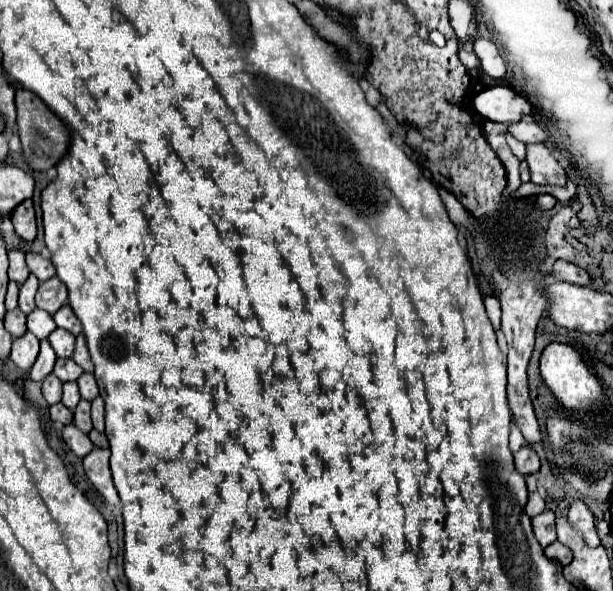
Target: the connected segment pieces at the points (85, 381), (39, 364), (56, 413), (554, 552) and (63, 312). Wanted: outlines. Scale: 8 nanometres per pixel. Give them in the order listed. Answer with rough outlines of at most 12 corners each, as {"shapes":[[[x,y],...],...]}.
{"shapes":[[[81,374],[77,384],[83,400],[99,394],[93,374]],[[41,340],[37,362],[29,372],[41,382],[53,372],[55,356],[49,340]],[[61,402],[51,406],[51,420],[71,424],[73,412]],[[561,542],[545,548],[549,560],[561,566],[573,560],[571,550]],[[69,304],[53,316],[59,328],[81,334],[81,322]]]}

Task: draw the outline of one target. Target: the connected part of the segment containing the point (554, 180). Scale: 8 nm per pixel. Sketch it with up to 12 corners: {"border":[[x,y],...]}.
{"border":[[527,144],[533,184],[567,186],[567,174],[543,144]]}

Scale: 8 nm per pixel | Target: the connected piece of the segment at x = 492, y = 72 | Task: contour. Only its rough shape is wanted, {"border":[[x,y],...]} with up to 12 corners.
{"border":[[477,38],[473,52],[491,78],[505,76],[505,62],[491,40]]}

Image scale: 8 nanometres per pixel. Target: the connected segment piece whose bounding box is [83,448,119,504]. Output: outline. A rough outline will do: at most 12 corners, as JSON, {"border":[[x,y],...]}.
{"border":[[95,448],[83,468],[97,492],[119,504],[111,480],[109,450]]}

